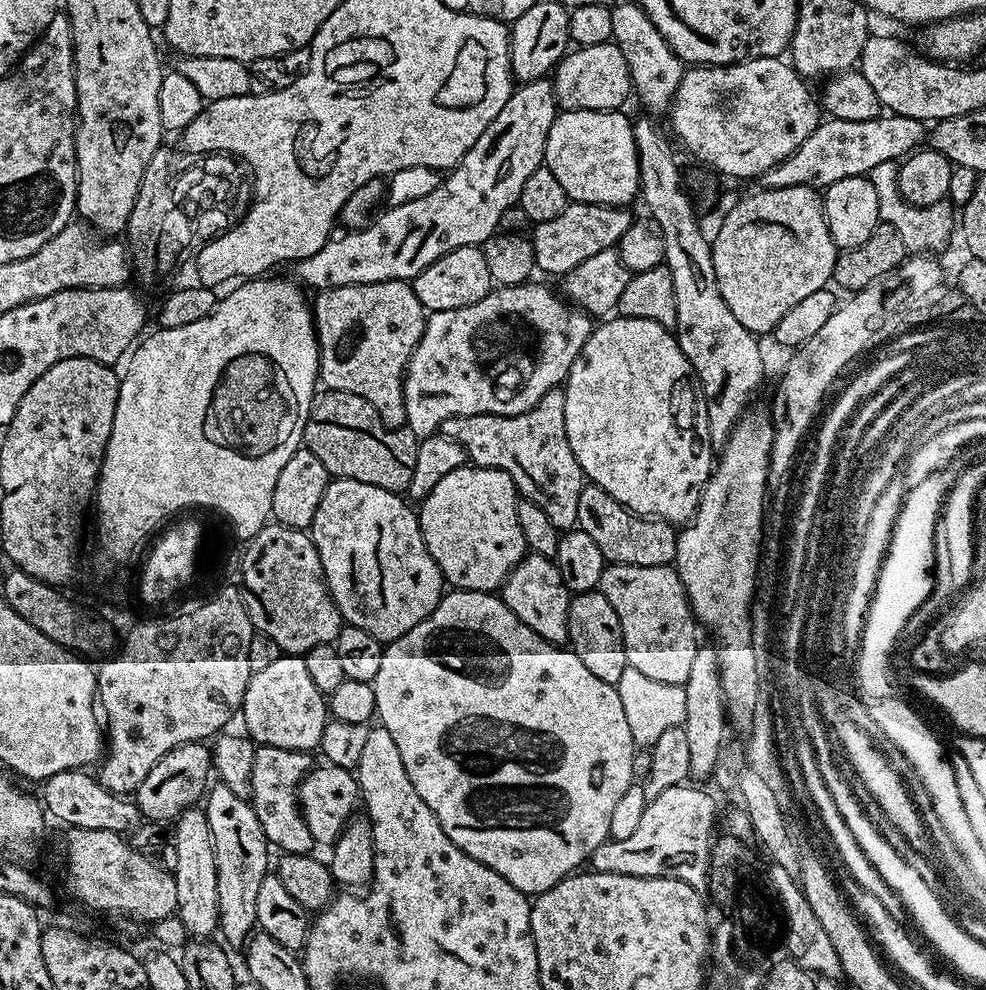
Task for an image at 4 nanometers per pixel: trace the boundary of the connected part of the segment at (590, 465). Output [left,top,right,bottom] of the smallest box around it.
[563,315,714,526]

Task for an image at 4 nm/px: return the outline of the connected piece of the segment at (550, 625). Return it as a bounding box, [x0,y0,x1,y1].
[502,555,570,644]

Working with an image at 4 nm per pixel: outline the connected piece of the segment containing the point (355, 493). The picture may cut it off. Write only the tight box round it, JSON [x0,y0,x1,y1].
[310,478,446,642]

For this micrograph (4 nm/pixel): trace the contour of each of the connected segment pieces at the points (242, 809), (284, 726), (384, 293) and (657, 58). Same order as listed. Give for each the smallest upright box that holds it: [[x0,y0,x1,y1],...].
[[203,782,270,945],[242,654,330,753],[314,280,426,428],[611,3,686,113]]

